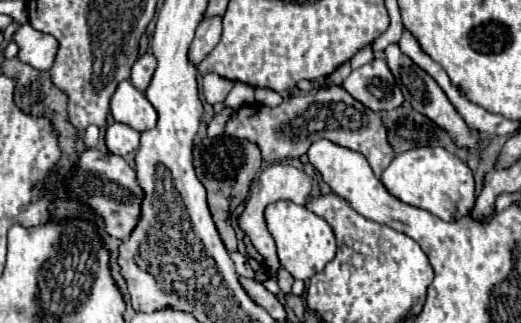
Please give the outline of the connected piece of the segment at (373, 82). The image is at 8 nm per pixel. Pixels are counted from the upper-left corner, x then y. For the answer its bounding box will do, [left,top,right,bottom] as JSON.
[344,59,404,111]

